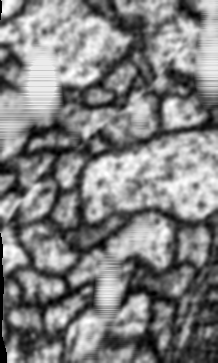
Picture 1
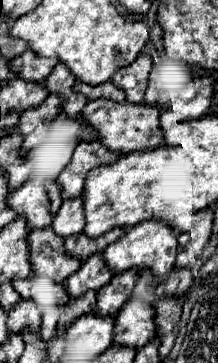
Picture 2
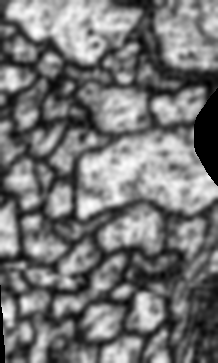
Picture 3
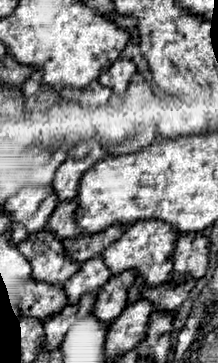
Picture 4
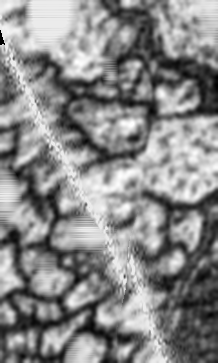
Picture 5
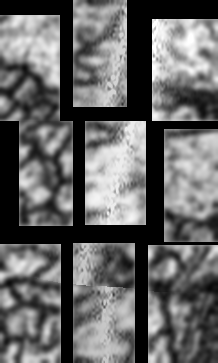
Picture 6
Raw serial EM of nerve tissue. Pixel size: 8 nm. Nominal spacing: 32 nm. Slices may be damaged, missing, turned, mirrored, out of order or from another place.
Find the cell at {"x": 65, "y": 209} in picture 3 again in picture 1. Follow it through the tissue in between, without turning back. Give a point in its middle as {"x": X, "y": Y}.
{"x": 66, "y": 214}

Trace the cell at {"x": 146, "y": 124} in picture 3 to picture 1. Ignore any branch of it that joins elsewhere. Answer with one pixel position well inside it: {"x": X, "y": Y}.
{"x": 125, "y": 117}

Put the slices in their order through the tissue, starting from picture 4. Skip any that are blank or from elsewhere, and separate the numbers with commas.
4, 1, 5, 6, 2, 3

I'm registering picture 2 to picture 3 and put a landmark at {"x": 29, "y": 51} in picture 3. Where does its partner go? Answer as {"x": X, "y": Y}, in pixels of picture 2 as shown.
{"x": 41, "y": 65}

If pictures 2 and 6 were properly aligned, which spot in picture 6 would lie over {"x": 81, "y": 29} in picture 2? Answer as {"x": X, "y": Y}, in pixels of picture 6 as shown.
{"x": 51, "y": 35}

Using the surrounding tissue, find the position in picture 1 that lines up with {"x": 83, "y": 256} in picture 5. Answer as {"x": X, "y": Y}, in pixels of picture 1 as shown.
{"x": 88, "y": 228}

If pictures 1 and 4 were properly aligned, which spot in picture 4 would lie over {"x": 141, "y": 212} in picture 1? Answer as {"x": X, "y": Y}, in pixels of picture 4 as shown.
{"x": 142, "y": 218}

